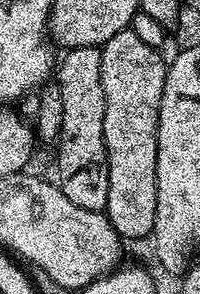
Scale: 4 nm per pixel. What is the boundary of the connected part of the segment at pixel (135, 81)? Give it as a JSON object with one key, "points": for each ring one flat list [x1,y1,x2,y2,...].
{"points":[[127,30,116,34,116,38,112,38,108,43,101,45,102,61,100,62,100,78,104,82,104,146,108,154,108,198,106,199,106,207,104,213,110,220,112,226,118,231,123,241,142,240,151,235,154,231,154,223,156,222,156,150,158,149,158,111,160,110,160,98,164,90,164,82,166,81,167,61,162,59,161,51,157,47,154,48,146,40,141,40,134,33,134,30]]}

